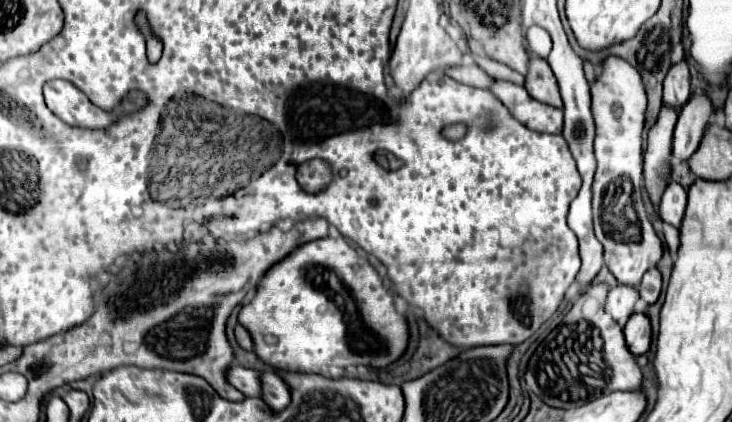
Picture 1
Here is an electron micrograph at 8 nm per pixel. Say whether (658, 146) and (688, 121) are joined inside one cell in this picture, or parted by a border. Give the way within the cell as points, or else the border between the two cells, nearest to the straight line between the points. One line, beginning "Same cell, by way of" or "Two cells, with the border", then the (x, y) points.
Two cells, with the border (672, 160), (670, 157), (670, 141), (672, 141), (674, 125), (677, 123), (679, 111)

